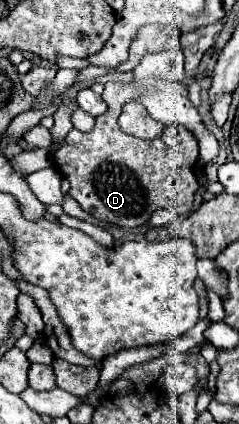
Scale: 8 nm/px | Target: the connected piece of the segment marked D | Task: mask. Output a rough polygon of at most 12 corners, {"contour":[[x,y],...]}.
{"contour":[[105,82],[107,112],[55,152],[69,194],[101,222],[191,214],[199,146],[167,125],[121,132],[135,82]]}

